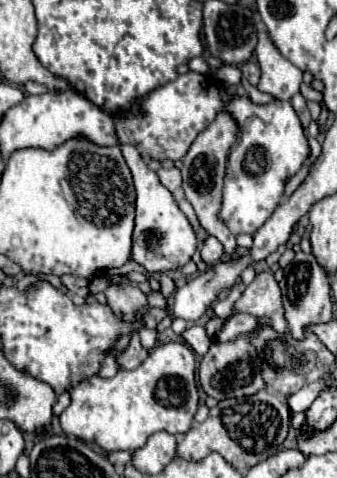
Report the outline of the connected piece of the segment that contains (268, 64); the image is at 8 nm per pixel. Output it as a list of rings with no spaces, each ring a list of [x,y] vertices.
[[[259,33],[257,43],[257,59],[261,67],[261,79],[257,83],[257,89],[263,93],[269,93],[275,99],[287,101],[295,93],[299,93],[301,85],[301,71],[289,63],[277,47],[273,47],[267,33]]]

